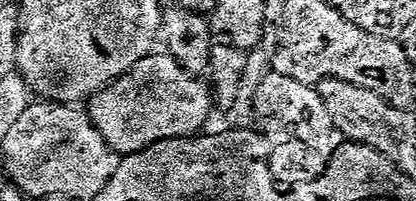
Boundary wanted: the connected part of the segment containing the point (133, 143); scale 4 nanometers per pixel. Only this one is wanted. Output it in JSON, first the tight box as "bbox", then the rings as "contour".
{"bbox":[86,52,214,156],"contour":[[[153,52],[138,60],[131,74],[123,74],[117,82],[93,94],[86,106],[88,117],[116,156],[143,154],[155,142],[199,135],[212,110],[214,91],[211,85],[203,77],[189,74],[167,52]]]}

